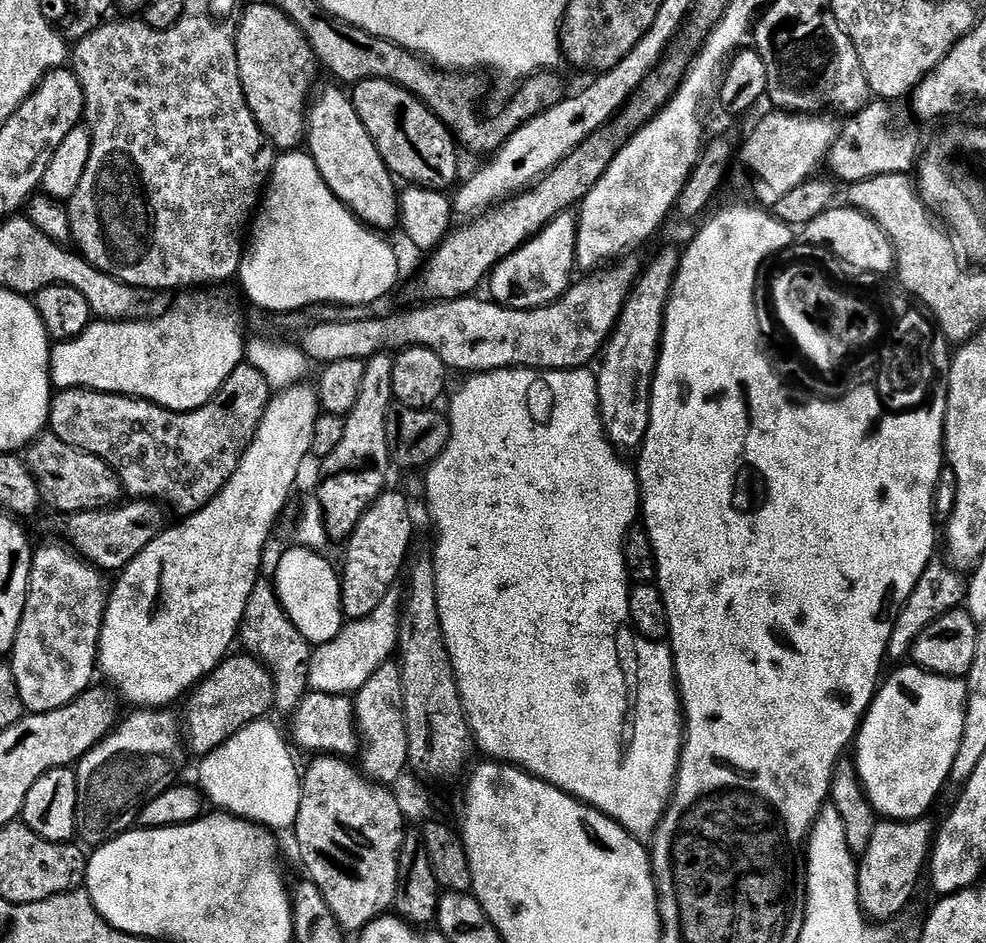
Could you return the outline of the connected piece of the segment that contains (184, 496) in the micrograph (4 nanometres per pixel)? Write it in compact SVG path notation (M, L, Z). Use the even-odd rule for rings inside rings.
M245 362L235 368L230 378L226 378L215 398L193 412L171 412L149 400L118 396L115 392L66 388L53 395L48 422L51 435L106 461L115 470L129 497L163 502L177 512L177 517L187 518L198 509L205 508L224 489L258 430L269 399L268 380L255 366Z

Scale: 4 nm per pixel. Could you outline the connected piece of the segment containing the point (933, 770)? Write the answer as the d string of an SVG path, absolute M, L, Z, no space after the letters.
M915 666L907 667L898 669L889 680L887 677L879 685L854 741L856 773L873 812L883 819L897 822L927 817L944 783L949 783L954 758L958 758L958 746L962 742L968 705L968 685L963 679L939 676Z

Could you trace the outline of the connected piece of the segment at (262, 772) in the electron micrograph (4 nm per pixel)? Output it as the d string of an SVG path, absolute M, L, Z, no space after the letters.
M267 719L256 720L238 734L203 757L200 764L200 784L204 792L217 804L221 813L242 820L251 820L262 828L295 829L300 809L302 772L296 769L286 736Z

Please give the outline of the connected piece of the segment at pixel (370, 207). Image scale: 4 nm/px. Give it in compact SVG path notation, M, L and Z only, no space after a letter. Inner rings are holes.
M335 87L324 88L321 92L319 89L315 93L315 103L307 113L306 151L318 166L326 186L330 186L332 193L358 217L360 223L388 234L392 227L397 227L400 219L397 181L382 154L378 154L378 146L374 146L366 126L362 126L362 118L358 118L358 110L354 110L351 95L343 87Z

